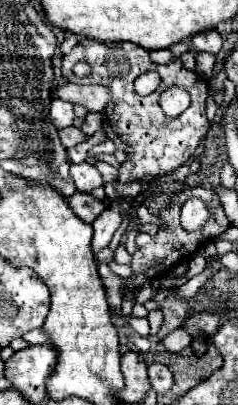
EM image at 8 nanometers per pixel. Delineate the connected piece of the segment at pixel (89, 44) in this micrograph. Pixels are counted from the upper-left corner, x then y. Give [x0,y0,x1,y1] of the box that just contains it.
[61,38,209,182]

